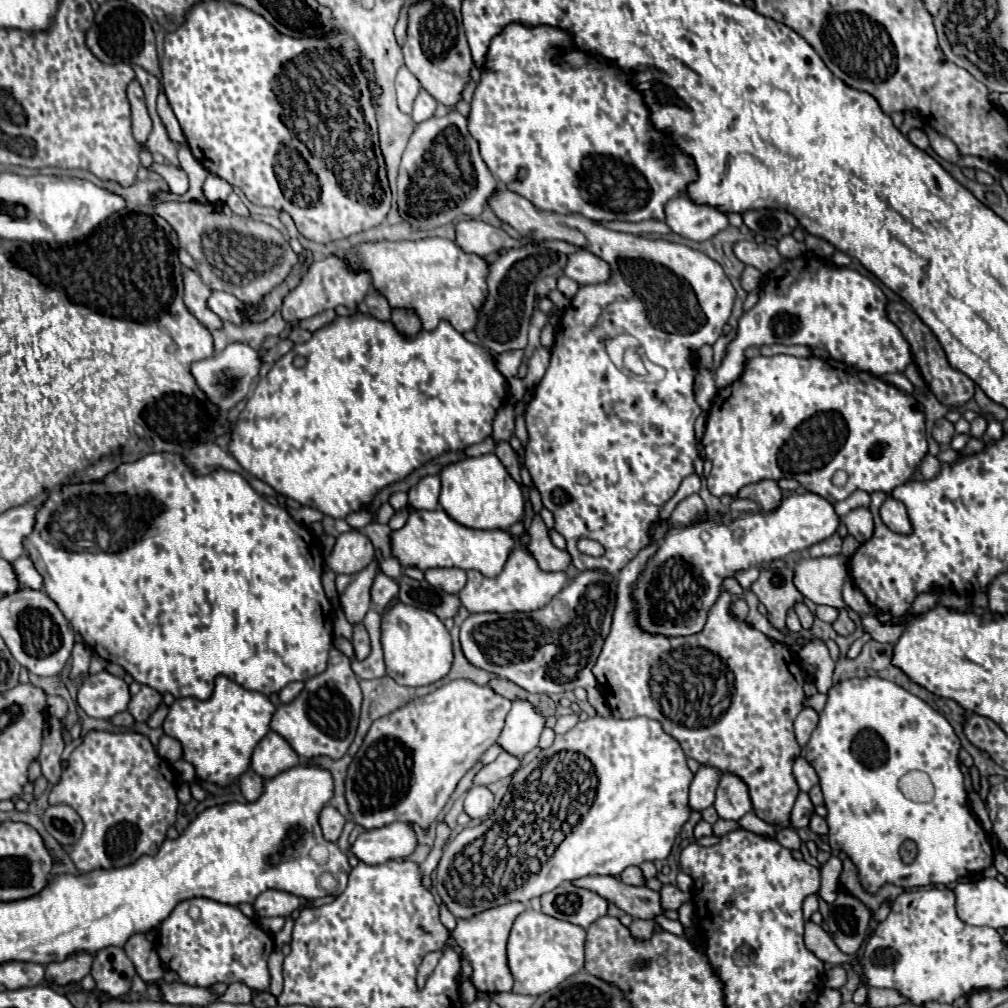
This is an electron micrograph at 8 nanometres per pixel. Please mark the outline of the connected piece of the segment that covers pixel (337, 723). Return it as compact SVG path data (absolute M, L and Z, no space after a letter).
M332 648L324 674L310 678L294 702L280 704L272 716L270 726L288 740L300 758L310 760L328 756L332 760L340 760L354 740L360 718L360 702L362 692L356 674L350 668L350 660L340 650Z

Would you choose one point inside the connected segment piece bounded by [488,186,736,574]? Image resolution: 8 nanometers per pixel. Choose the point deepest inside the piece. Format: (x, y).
(619, 447)

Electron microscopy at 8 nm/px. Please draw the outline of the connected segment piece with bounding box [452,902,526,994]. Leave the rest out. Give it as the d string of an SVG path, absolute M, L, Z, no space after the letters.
M510 902L504 906L496 906L492 910L486 910L484 914L478 914L476 918L470 918L468 922L456 922L456 928L452 930L452 938L462 948L462 956L472 966L472 984L478 992L496 994L496 992L512 992L512 972L508 968L506 958L506 942L512 928L512 922L518 914L522 914L526 906L522 902Z

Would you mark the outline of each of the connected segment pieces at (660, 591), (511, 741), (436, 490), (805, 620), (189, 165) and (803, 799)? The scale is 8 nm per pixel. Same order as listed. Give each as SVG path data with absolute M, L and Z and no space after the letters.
M806 492L806 494L792 494L784 498L770 512L762 510L762 512L752 512L748 516L742 514L742 516L732 518L728 524L724 520L708 518L708 520L692 522L682 528L670 526L664 540L660 542L660 548L656 550L654 556L648 558L646 566L642 568L638 580L632 586L636 624L648 634L662 634L668 638L694 636L704 630L708 614L724 590L726 578L736 578L738 572L748 570L752 566L764 566L792 552L802 552L810 548L812 544L822 542L824 538L832 536L838 530L838 524L840 524L840 518L836 516L832 504L820 498L818 494Z
M516 700L512 702L512 710L506 716L506 726L498 738L498 744L506 752L522 758L538 746L544 728L546 718L536 712L536 708L528 700Z
M424 476L416 486L408 492L408 502L416 510L436 510L438 508L438 494L440 494L440 478L438 476Z
M796 604L794 610L796 610L796 614L798 614L800 622L802 622L802 628L804 628L804 630L810 630L812 624L814 624L814 616L812 616L812 612L810 612L804 604Z
M178 144L178 160L180 160L180 168L190 178L190 190L192 190L194 184L200 184L200 200L206 202L204 196L202 196L202 184L204 184L202 182L202 166L200 166L200 162L196 162L196 158L192 156L192 152L188 150L186 144Z
M800 792L798 798L796 798L796 804L792 808L792 814L790 814L790 824L792 828L806 828L810 824L810 818L814 816L814 806L808 798L806 792Z

